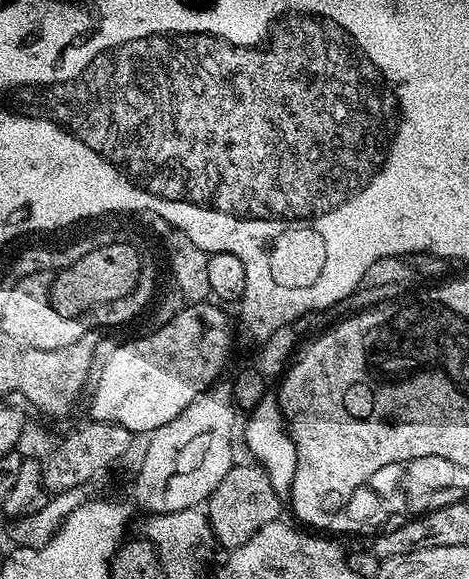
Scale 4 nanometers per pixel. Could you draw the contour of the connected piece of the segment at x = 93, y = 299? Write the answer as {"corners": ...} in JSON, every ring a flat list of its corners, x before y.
{"corners":[[104,244,99,246,99,250,83,254,77,262,58,271,52,277,49,296,56,303,57,313,63,314,63,318,81,316,103,302,115,302,115,298,123,298,123,294,135,290,142,263,130,248,117,244]]}

